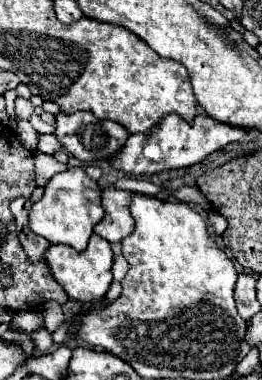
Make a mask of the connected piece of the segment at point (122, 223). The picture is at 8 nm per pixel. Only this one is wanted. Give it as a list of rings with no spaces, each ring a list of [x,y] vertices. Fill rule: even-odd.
[[[106,187],[102,191],[102,205],[104,205],[104,219],[94,227],[94,233],[108,239],[110,243],[118,243],[134,231],[134,219],[128,211],[130,191],[120,191],[114,187]]]

